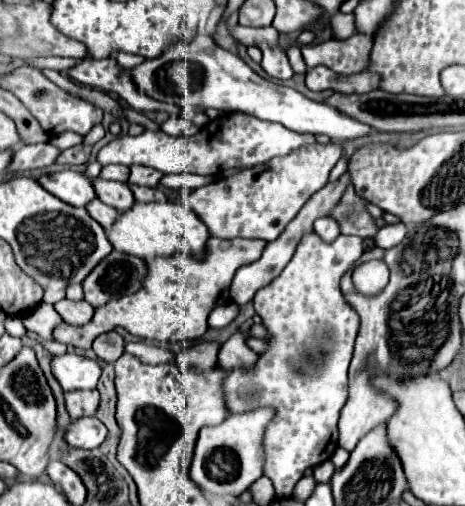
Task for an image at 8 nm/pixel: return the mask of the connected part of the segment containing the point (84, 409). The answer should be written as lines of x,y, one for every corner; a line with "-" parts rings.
74,390
74,392
64,392
64,400
70,418
76,420
82,416
94,416
96,406
100,404
100,394
98,390

